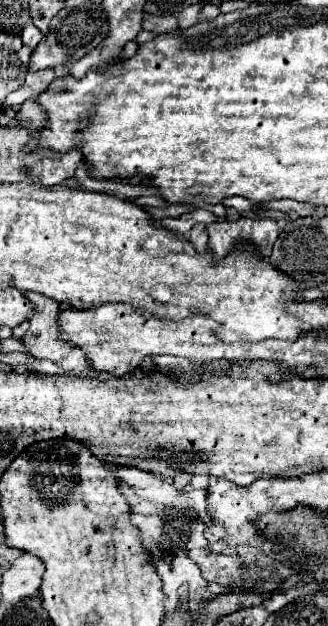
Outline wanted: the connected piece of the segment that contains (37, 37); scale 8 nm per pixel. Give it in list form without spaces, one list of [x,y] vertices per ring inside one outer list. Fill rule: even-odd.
[[[29,23],[29,25],[25,25],[25,31],[21,33],[21,39],[23,39],[23,43],[25,43],[27,47],[35,49],[35,47],[39,45],[39,41],[43,39],[43,35],[37,31],[37,27],[35,27],[33,23]]]

